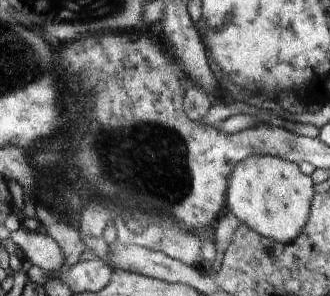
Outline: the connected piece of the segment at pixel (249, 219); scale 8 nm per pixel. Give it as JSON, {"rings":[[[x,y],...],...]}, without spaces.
{"rings":[[[254,154],[240,161],[232,172],[227,195],[228,210],[252,231],[286,245],[295,241],[307,225],[314,193],[312,179],[298,169],[298,164],[272,155]]]}

